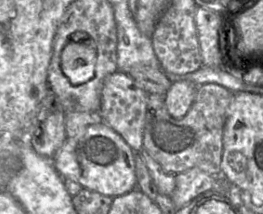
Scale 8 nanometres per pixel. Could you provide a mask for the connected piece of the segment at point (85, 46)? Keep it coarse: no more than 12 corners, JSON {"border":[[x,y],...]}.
{"border":[[73,40],[61,53],[61,69],[73,85],[93,78],[96,44]]}

